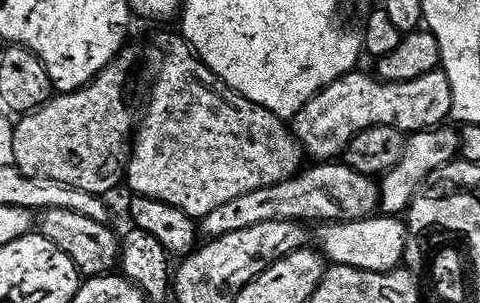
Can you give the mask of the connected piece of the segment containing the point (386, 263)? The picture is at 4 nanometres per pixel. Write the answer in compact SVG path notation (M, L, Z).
M370 217L359 219L356 223L346 223L344 221L333 221L317 235L316 246L320 254L324 256L330 264L339 267L354 267L360 271L395 271L402 266L401 258L405 255L405 231L407 227L400 218L397 217Z

